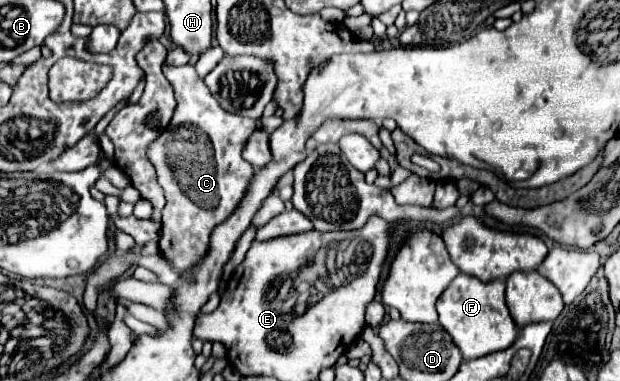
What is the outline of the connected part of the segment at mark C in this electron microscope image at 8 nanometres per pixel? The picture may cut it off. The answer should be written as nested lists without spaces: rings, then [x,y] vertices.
[[[163,66],[167,80],[175,88],[175,112],[167,126],[167,150],[159,152],[159,138],[149,144],[147,160],[155,166],[157,182],[165,190],[167,204],[163,208],[163,230],[159,250],[175,270],[193,266],[207,252],[207,238],[215,224],[223,222],[239,200],[253,176],[251,164],[241,158],[247,136],[257,128],[255,120],[225,112],[211,96],[209,88],[197,76],[193,66]]]

